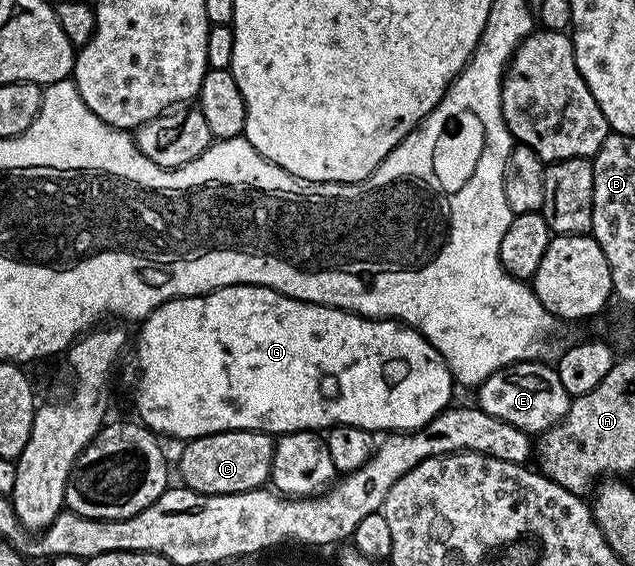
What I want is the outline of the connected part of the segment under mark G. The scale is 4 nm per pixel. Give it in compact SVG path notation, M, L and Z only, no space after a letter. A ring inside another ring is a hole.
M242 283L236 287L218 287L216 291L210 291L208 295L186 295L180 299L170 299L165 301L157 309L153 309L153 313L149 313L149 317L142 320L138 324L139 336L134 336L133 351L135 347L135 411L138 422L148 427L150 431L154 431L156 436L176 435L179 441L196 439L197 437L205 437L213 433L221 433L222 431L265 431L272 437L288 435L291 431L314 431L333 427L335 424L353 425L360 427L372 433L402 433L405 431L416 431L418 427L424 427L429 421L433 421L433 417L437 417L441 412L446 411L451 399L451 387L453 388L453 380L451 371L447 368L447 362L441 357L441 353L437 353L437 349L433 349L433 345L421 332L415 331L412 327L408 327L405 323L400 323L394 319L373 319L366 315L357 315L353 311L342 311L340 307L326 307L320 303L306 303L300 299L294 299L288 295L277 293L268 287L256 287L249 283Z

